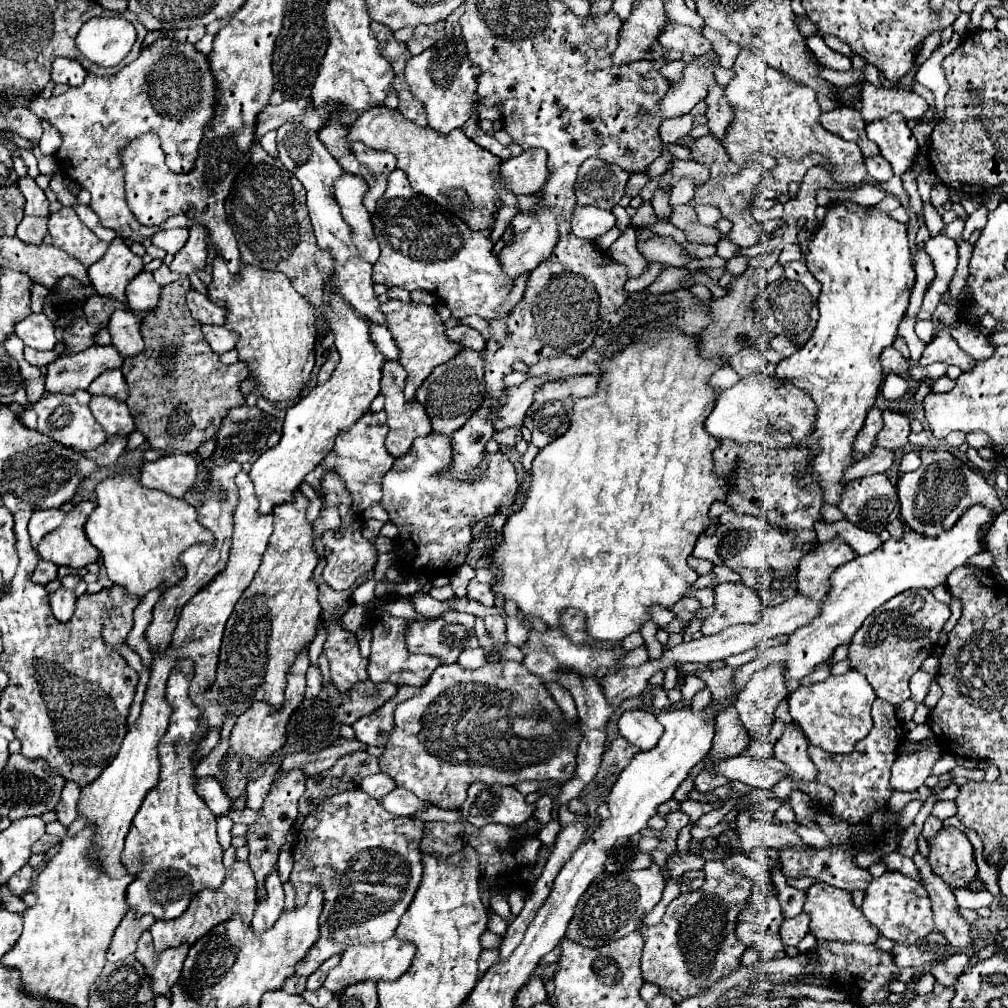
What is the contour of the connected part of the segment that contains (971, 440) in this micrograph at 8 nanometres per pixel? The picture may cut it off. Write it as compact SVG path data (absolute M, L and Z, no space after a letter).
M969 433L967 435L967 443L969 443L969 447L975 447L975 449L993 447L993 441L985 433Z

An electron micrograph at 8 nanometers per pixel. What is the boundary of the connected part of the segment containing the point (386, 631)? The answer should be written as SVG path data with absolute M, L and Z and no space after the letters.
M387 611L379 613L377 617L373 617L377 621L371 621L371 655L369 655L369 665L367 665L367 673L371 681L389 681L393 685L423 685L429 675L433 673L433 669L437 669L441 663L437 661L437 657L429 657L429 655L415 655L409 653L409 649L405 649L405 633L407 633L407 623L399 617L389 615Z

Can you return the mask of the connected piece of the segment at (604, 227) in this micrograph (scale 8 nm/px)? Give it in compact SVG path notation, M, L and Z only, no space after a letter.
M577 207L573 213L573 231L581 239L593 241L615 225L615 215L597 207Z

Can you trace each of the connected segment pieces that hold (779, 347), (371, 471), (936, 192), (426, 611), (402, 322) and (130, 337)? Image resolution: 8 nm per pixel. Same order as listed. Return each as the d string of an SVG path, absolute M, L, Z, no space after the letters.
M775 335L769 345L771 345L771 349L779 351L779 353L785 355L785 357L789 357L791 353L797 351L797 345L793 345L793 343L789 341L789 337L785 337L785 335Z
M365 413L351 429L343 431L337 435L335 447L333 451L317 465L317 469L313 469L305 481L311 487L319 487L321 485L321 477L327 471L335 471L339 473L339 477L345 481L347 491L353 495L353 514L363 513L369 505L373 505L375 501L381 501L381 477L393 467L395 457L385 449L383 441L387 435L387 425L385 421L385 413Z
M935 185L931 191L931 203L937 209L939 205L943 205L949 199L949 187L947 185Z
M415 593L411 601L415 605L415 611L423 617L439 617L447 609L447 601L435 601L427 593Z
M389 299L381 305L381 311L385 313L387 323L389 323L389 331L393 333L393 339L395 339L397 347L401 349L399 363L407 371L405 399L411 401L415 397L417 385L421 385L437 365L453 359L463 349L463 345L459 341L449 341L449 337L445 335L445 323L433 305L415 303L415 301L405 303L399 299Z
M117 309L109 319L109 333L113 345L119 349L123 357L137 355L143 349L141 337L141 321L129 309Z

